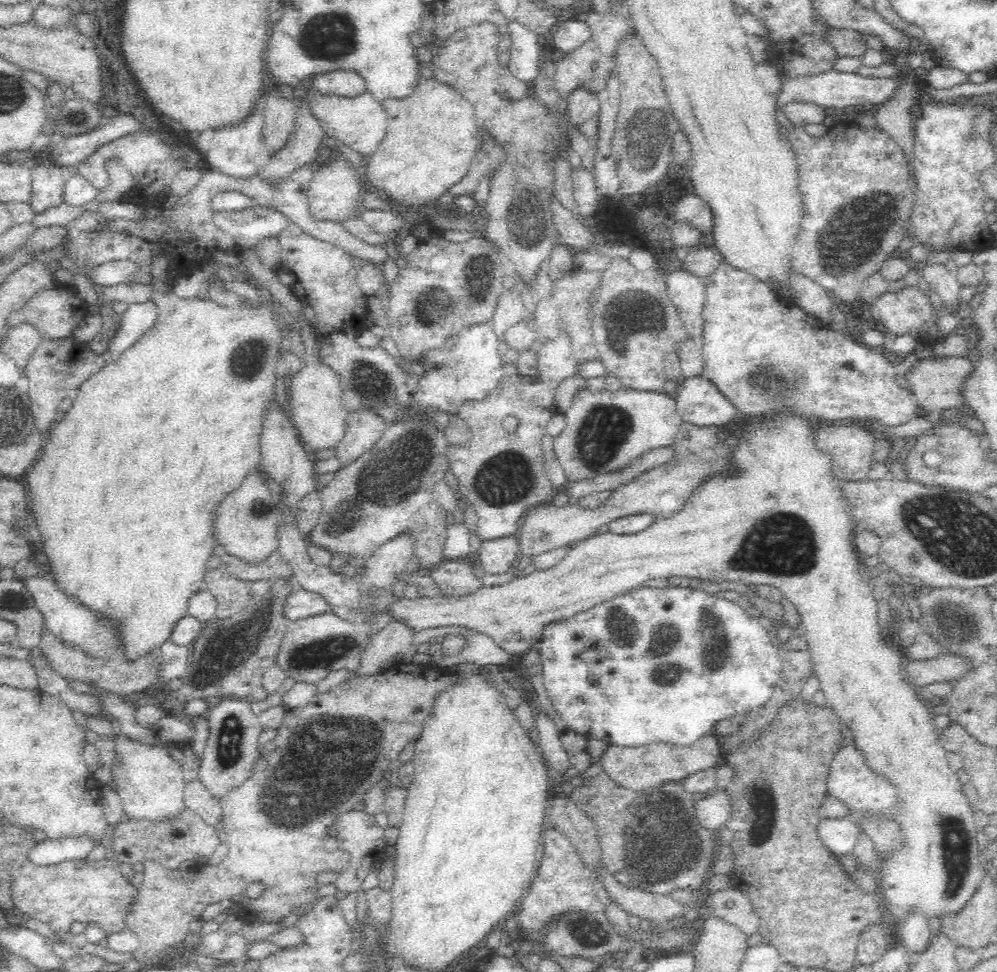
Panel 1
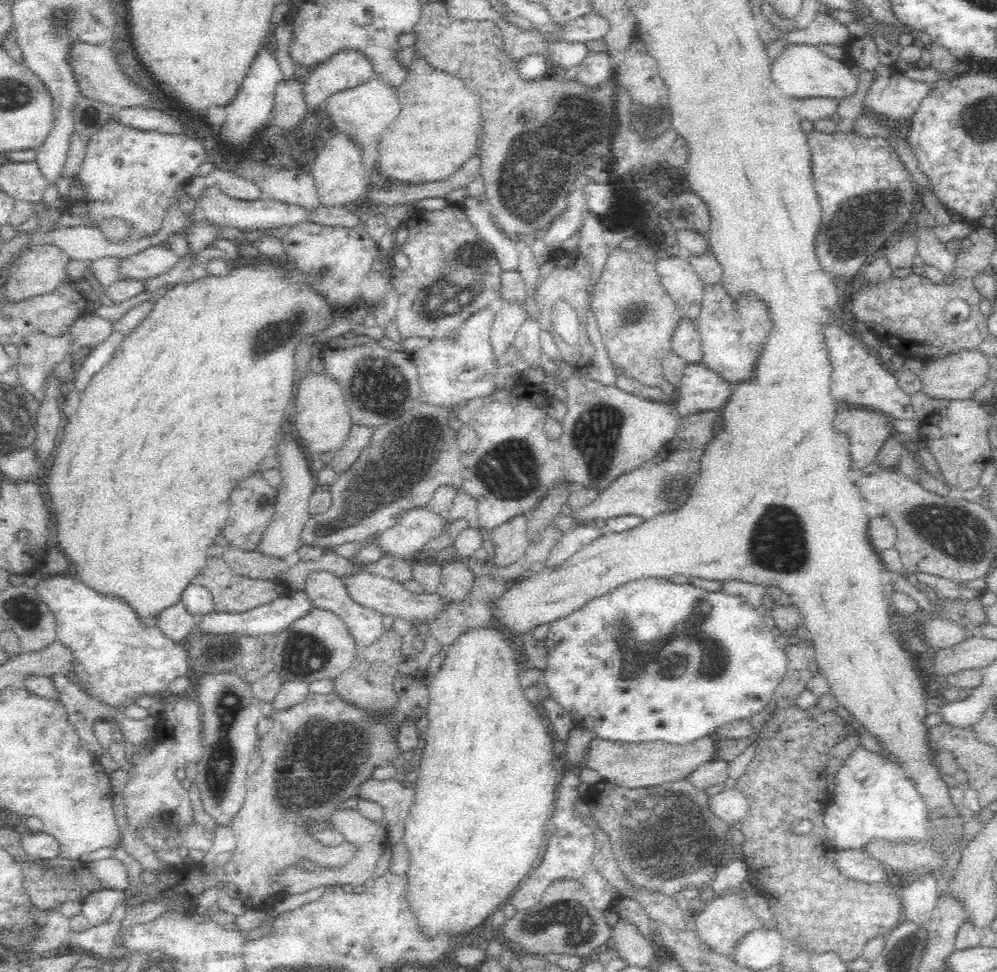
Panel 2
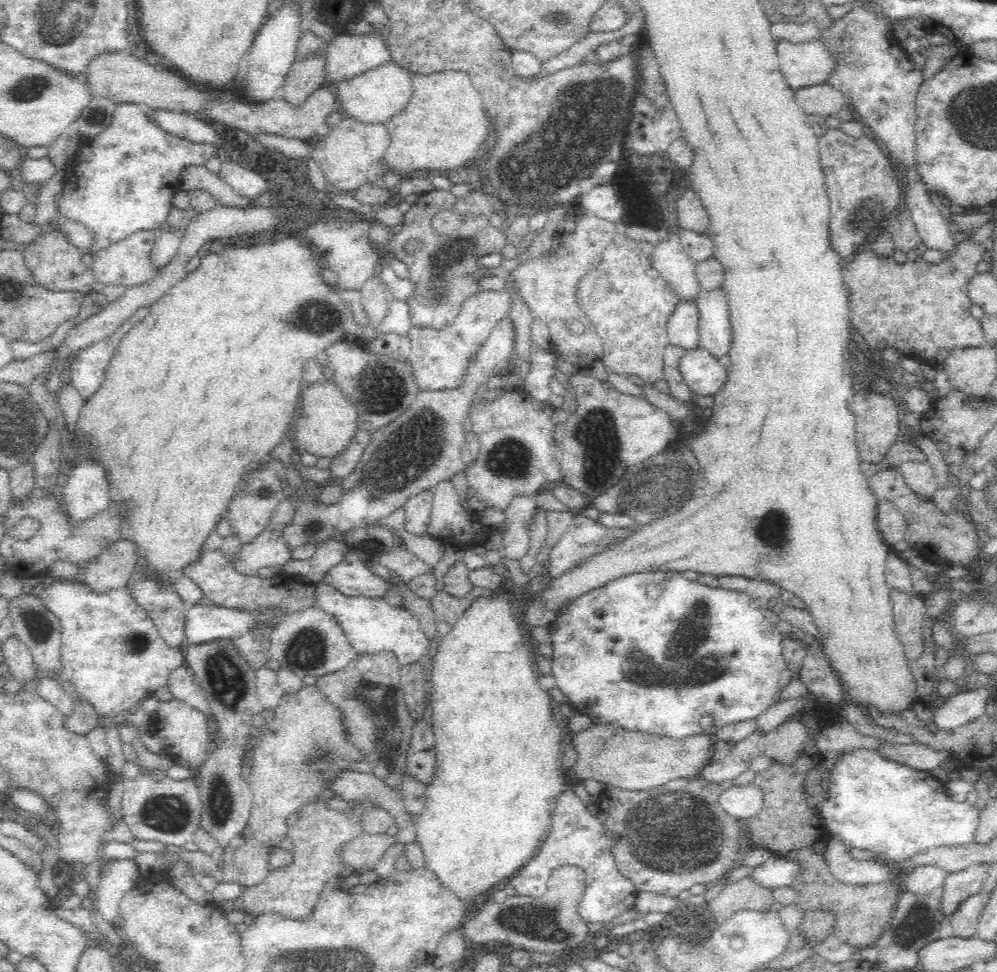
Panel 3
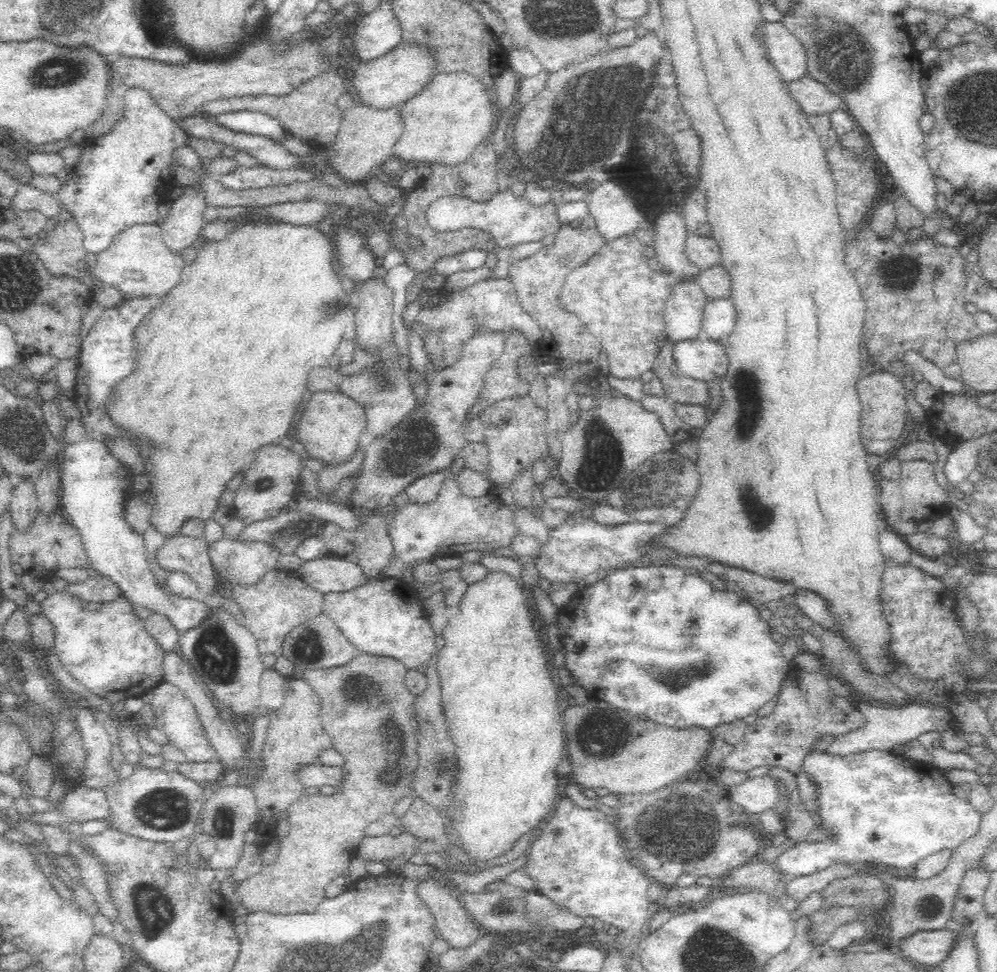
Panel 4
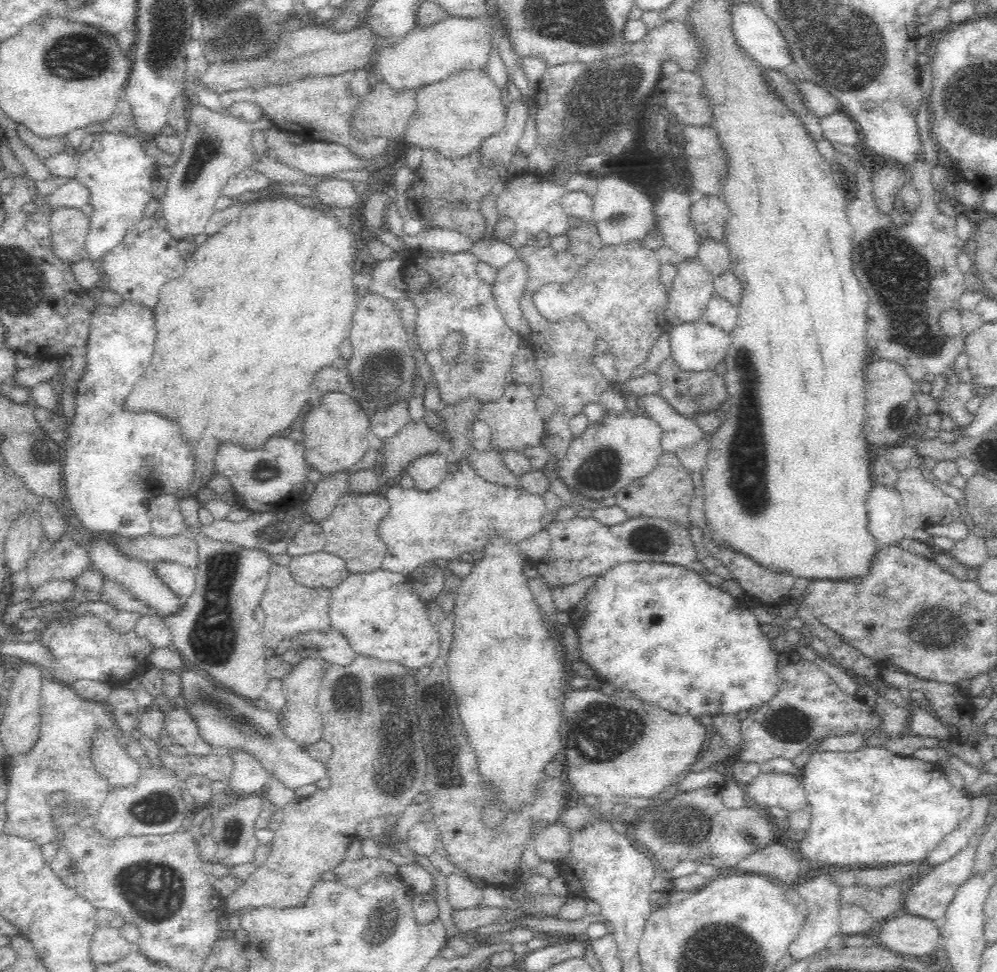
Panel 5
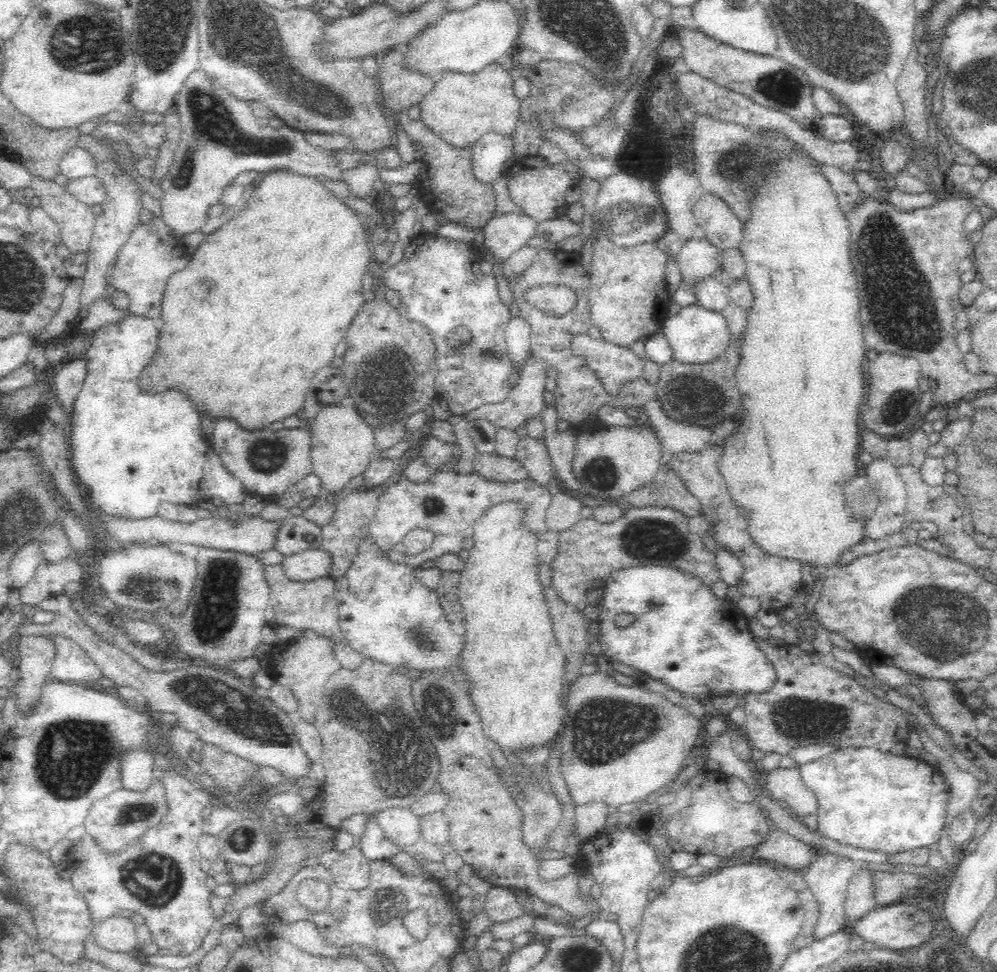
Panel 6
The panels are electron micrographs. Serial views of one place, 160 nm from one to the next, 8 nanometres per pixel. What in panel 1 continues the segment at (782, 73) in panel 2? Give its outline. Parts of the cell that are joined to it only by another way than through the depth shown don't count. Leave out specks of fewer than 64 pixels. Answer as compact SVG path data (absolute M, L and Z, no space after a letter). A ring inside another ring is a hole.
M828 71L824 74L813 76L806 82L790 82L784 86L784 94L778 98L780 106L787 106L790 102L810 102L820 106L822 109L835 107L837 109L856 108L862 106L863 112L874 106L884 106L892 97L896 88L896 81L891 77L863 77L857 73L846 73L840 71Z

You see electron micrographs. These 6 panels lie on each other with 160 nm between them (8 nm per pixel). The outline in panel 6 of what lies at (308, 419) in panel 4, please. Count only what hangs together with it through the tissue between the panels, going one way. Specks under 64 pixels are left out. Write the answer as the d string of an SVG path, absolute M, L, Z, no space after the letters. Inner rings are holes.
M328 404L318 411L310 426L310 463L320 478L324 492L340 492L347 483L362 475L371 460L377 458L372 426L352 404Z

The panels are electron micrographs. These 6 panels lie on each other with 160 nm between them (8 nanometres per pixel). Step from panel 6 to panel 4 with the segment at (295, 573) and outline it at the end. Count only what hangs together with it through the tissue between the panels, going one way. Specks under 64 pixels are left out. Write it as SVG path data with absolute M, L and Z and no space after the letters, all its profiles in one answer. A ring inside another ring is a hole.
M338 556L306 561L297 575L322 594L350 592L374 582L374 577L366 576L359 564Z

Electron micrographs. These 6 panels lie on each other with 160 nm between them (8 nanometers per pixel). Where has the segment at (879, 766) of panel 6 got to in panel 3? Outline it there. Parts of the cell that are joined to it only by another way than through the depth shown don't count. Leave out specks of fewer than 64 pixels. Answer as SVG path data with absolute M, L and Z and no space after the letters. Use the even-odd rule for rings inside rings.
M858 749L843 753L834 767L832 776L830 777L829 787L828 796L820 806L821 817L828 832L833 834L833 838L838 838L841 841L844 840L844 844L848 845L852 850L860 848L860 850L880 852L882 856L889 858L889 860L904 860L904 858L910 858L912 854L922 852L922 850L932 848L932 846L958 846L958 844L968 844L972 840L972 836L974 836L976 826L978 826L978 812L976 812L976 808L970 806L970 804L956 804L956 801L953 801L946 794L944 783L935 778L930 772L917 771L906 765L898 764L878 755L876 751ZM768 857L760 866L753 868L746 877L758 887L772 892L774 889L790 884L796 868L790 861L778 857Z

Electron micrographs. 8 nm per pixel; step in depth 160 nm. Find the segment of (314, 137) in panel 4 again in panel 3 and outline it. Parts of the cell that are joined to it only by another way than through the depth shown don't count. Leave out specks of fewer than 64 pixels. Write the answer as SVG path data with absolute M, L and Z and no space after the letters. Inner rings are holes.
M321 87L310 96L310 100L300 110L293 110L281 98L270 102L270 104L264 104L264 106L249 106L239 100L221 98L214 103L214 107L205 115L205 118L210 122L214 120L231 126L234 130L239 128L252 136L266 135L305 141L313 135L319 135L322 138L328 133L330 128L326 125L325 120L336 110L335 93L328 87Z

